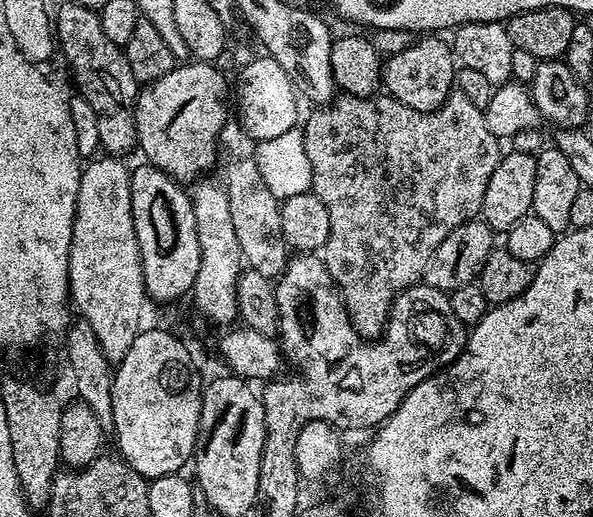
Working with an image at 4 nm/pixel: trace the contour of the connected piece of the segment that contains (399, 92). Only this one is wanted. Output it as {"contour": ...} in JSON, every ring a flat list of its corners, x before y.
{"contour":[[424,35,404,51,389,56,382,65,382,85,387,96,414,111,432,111,442,105,456,83,458,61,453,48,440,35]]}

